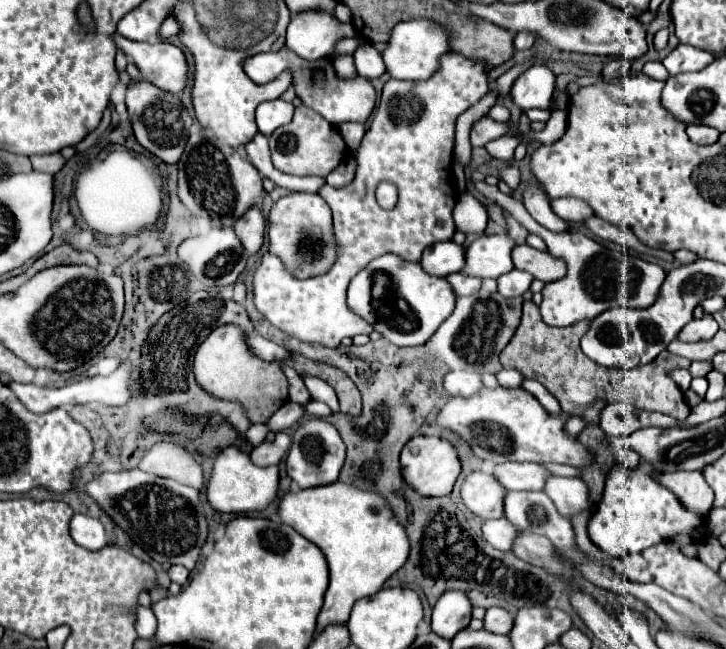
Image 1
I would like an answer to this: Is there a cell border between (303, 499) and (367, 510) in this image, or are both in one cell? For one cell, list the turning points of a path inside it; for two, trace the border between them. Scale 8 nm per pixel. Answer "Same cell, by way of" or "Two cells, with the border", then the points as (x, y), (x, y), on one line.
Same cell, by way of (358, 512)

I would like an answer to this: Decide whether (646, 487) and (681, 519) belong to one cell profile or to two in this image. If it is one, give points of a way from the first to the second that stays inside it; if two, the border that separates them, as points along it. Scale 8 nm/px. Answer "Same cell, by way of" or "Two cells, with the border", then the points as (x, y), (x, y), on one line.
Same cell, by way of (669, 496)

